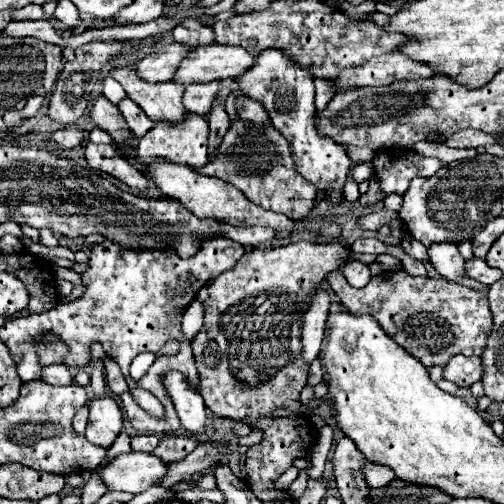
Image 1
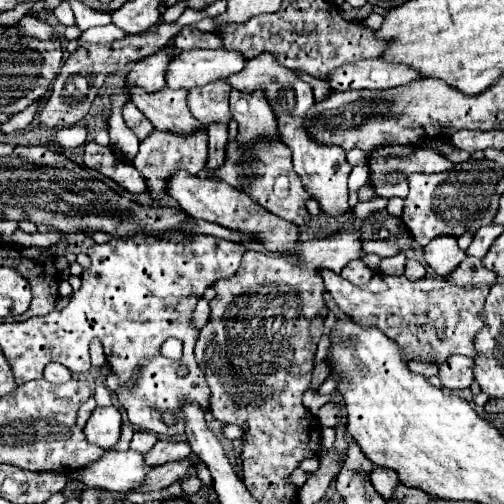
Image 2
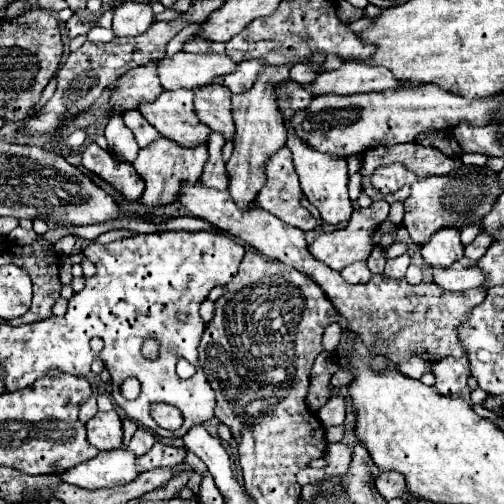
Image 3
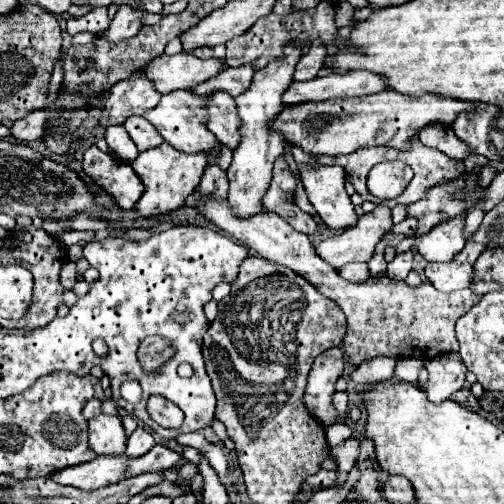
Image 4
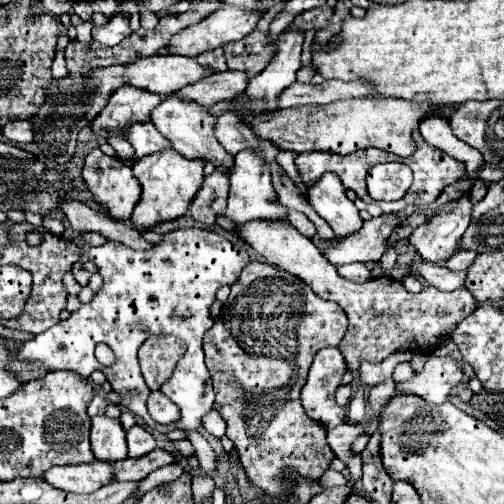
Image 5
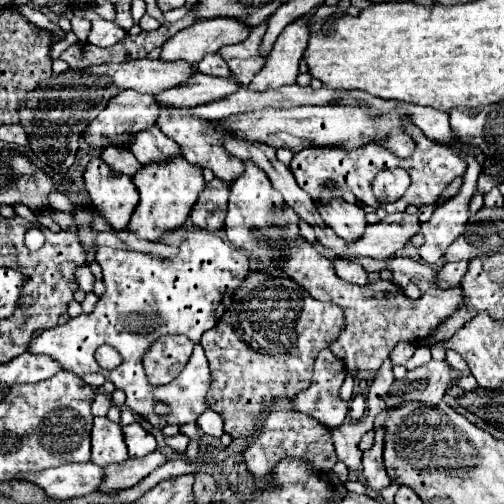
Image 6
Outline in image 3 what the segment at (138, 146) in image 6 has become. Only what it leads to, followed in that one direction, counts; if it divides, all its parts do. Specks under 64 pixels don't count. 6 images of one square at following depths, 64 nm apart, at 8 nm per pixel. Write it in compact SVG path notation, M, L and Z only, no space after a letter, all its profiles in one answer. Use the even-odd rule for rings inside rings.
M138 110L124 112L122 118L124 118L124 124L132 130L132 134L134 134L134 138L136 138L140 148L144 148L144 146L148 146L148 144L152 144L154 140L160 138L158 130Z

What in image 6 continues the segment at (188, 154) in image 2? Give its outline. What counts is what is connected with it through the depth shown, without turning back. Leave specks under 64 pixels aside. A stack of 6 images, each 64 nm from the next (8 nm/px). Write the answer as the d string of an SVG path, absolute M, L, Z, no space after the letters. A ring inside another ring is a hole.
M174 158L164 164L144 166L134 176L134 184L140 192L140 204L134 210L128 228L136 232L140 240L148 240L148 242L160 242L166 232L182 228L198 200L198 194L206 186L202 178L202 170L198 166L188 164L184 158Z

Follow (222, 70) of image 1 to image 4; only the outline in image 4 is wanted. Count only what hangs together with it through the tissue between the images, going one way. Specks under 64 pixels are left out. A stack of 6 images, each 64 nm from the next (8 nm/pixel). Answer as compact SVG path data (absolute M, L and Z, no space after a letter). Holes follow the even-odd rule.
M180 52L174 56L160 54L156 56L156 60L150 60L140 72L150 76L154 88L160 94L168 94L182 88L194 88L206 82L208 78L216 76L224 68L226 64L220 60L200 60L194 54Z

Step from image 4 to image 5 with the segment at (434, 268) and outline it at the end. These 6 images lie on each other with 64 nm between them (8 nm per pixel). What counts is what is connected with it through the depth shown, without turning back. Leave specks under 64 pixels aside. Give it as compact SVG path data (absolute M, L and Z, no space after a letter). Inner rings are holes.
M412 262L408 268L416 276L424 278L426 284L436 286L438 290L446 290L446 292L462 288L466 280L466 272L450 272L446 266L438 266L432 262Z

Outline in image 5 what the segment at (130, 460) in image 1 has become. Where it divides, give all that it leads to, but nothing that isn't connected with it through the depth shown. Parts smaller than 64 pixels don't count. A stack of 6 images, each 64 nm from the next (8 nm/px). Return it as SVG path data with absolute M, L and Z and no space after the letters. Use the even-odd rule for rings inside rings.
M88 462L88 464L74 464L74 466L60 466L50 468L44 472L42 480L46 480L50 486L72 492L72 494L90 494L102 488L112 480L112 464L110 462Z

